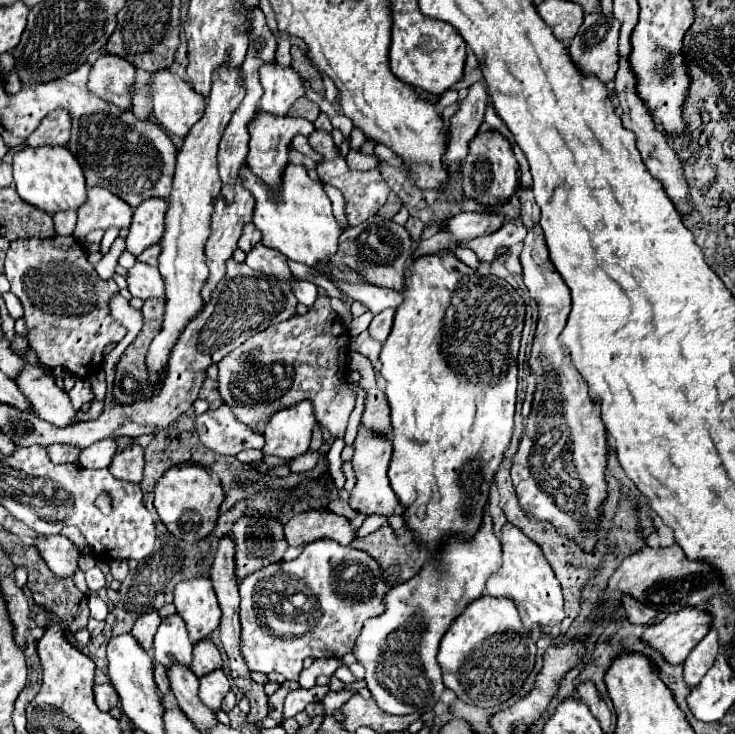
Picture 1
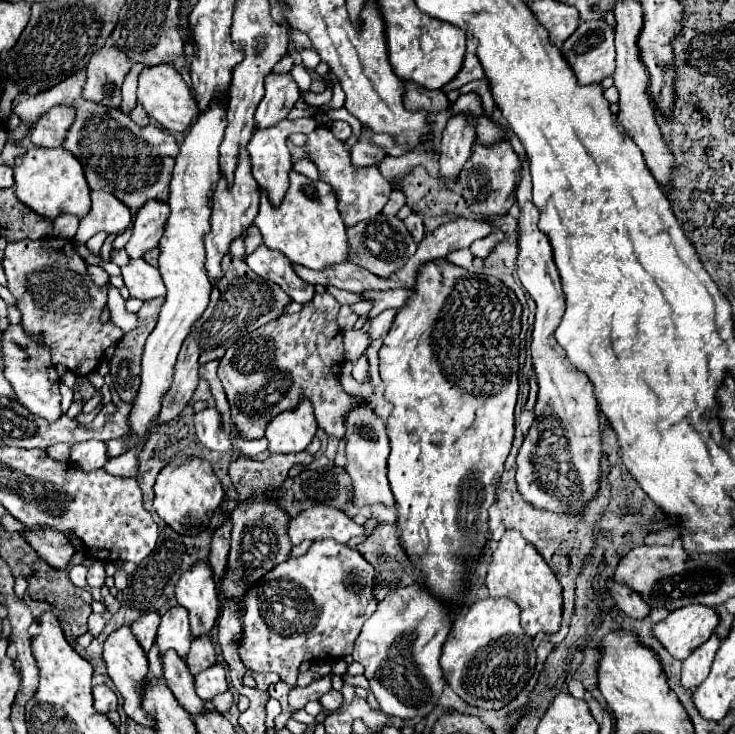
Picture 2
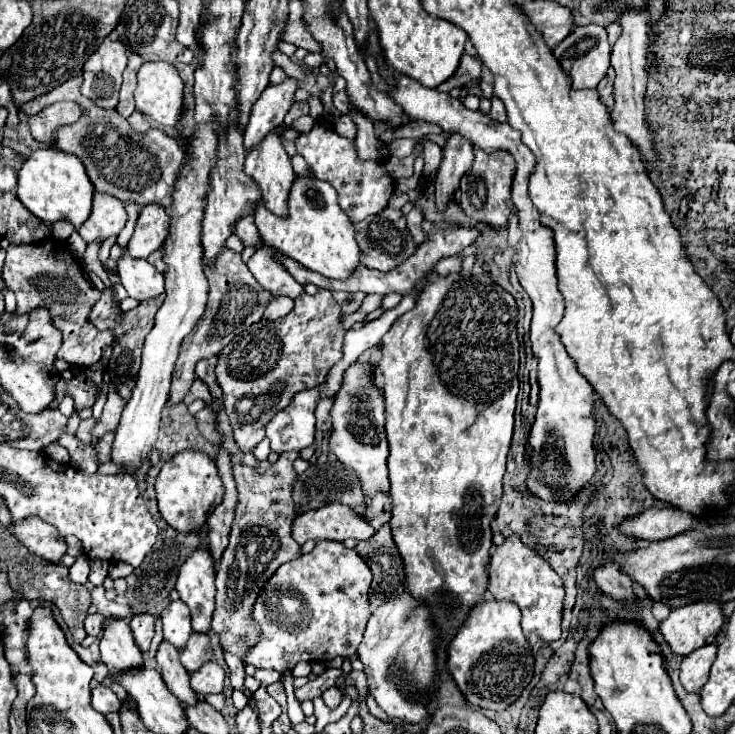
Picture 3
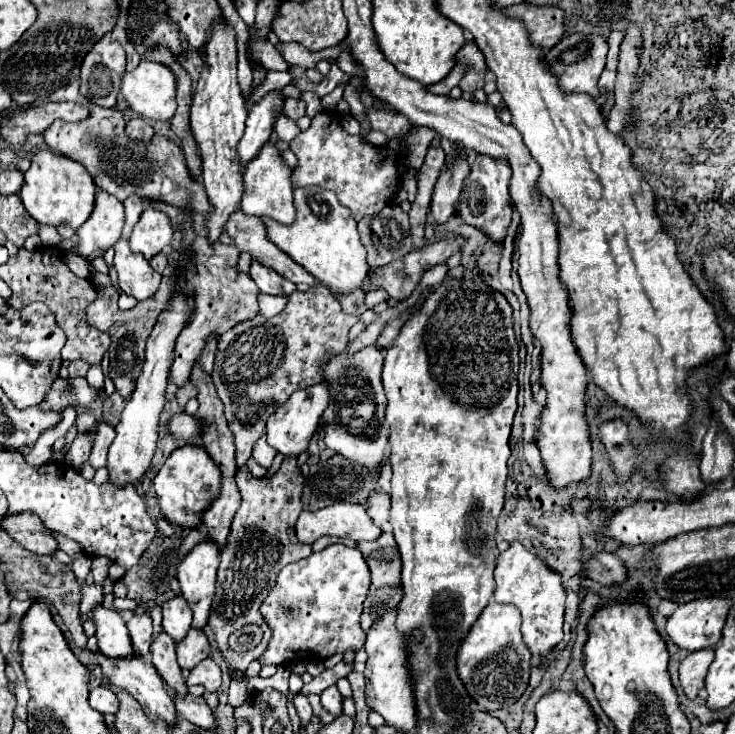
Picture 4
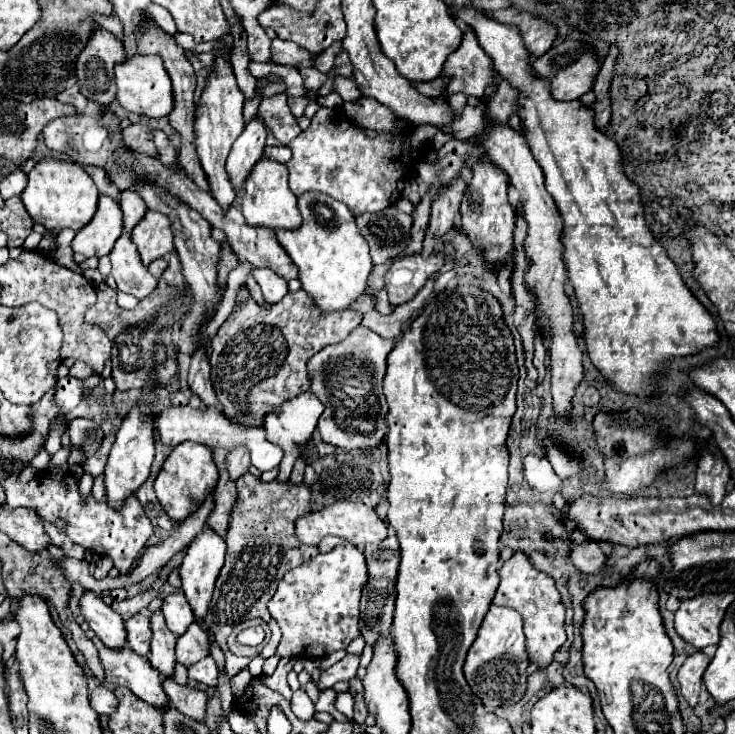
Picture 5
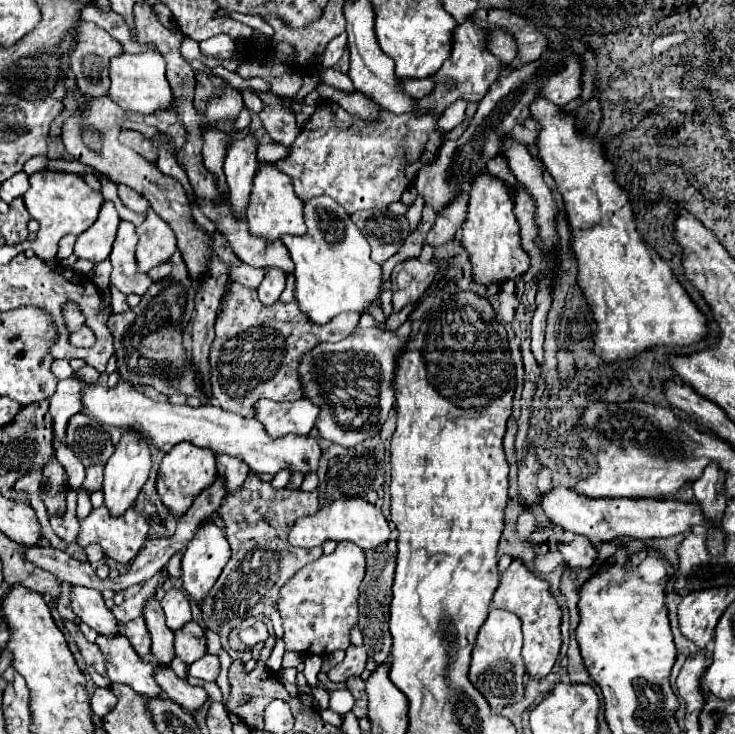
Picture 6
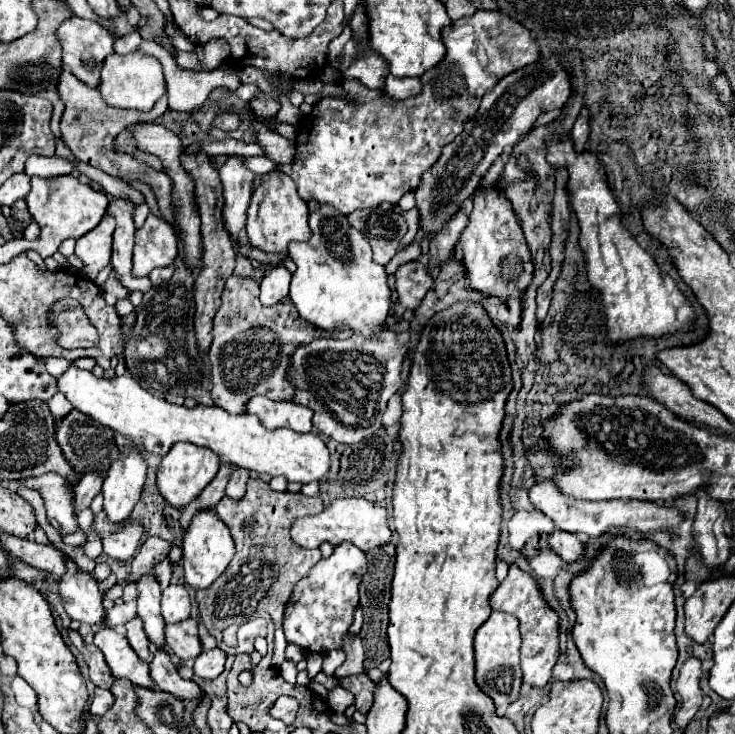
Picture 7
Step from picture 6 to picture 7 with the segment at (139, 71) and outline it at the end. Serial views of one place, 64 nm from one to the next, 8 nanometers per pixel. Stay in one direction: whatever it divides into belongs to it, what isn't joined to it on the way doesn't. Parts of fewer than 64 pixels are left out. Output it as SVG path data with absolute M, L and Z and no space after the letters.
M130 52L126 56L112 54L104 60L102 82L100 82L98 90L110 106L148 112L148 110L152 110L156 100L166 94L166 80L164 80L162 64L158 62L158 58L142 54L142 52Z

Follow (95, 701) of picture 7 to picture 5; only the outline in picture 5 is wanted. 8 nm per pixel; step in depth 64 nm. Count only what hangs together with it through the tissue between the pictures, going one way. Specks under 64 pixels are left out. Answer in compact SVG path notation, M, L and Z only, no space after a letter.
M98 686L92 694L90 694L90 706L98 712L98 714L112 714L118 708L118 700L114 696L114 692L108 686Z

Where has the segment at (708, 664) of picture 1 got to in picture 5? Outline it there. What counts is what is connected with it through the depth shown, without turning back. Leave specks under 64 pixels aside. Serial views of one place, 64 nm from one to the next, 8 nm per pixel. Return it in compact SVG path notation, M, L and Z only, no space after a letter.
M694 652L692 656L686 658L686 662L682 664L680 672L678 672L678 682L680 682L680 690L682 696L686 698L686 702L690 706L698 704L698 692L700 692L700 684L702 684L702 676L704 670L710 664L710 656L704 652Z

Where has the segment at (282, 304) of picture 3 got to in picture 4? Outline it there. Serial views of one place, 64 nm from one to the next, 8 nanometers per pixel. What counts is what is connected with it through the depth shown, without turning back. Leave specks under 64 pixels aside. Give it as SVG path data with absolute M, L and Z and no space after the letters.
M260 294L260 314L264 318L278 316L286 308L286 302L288 302L288 296L264 296L264 294Z

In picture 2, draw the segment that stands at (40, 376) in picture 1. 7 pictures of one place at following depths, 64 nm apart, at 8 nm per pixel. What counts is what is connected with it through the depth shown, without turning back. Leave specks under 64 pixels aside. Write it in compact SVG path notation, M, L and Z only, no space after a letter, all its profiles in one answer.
M10 324L2 338L4 348L4 376L14 386L18 402L26 406L34 416L56 422L62 416L62 398L60 398L60 376L50 362L50 352L40 344L38 338L30 338L22 326Z

